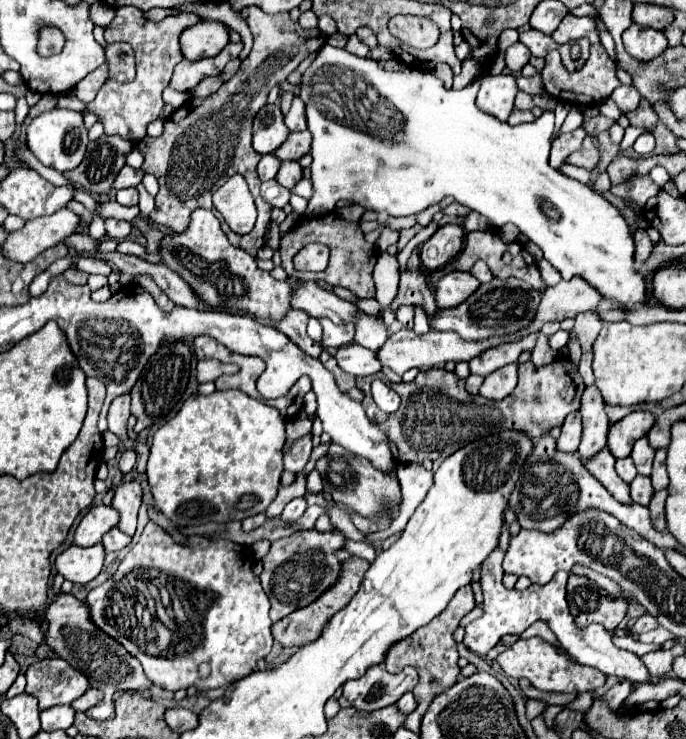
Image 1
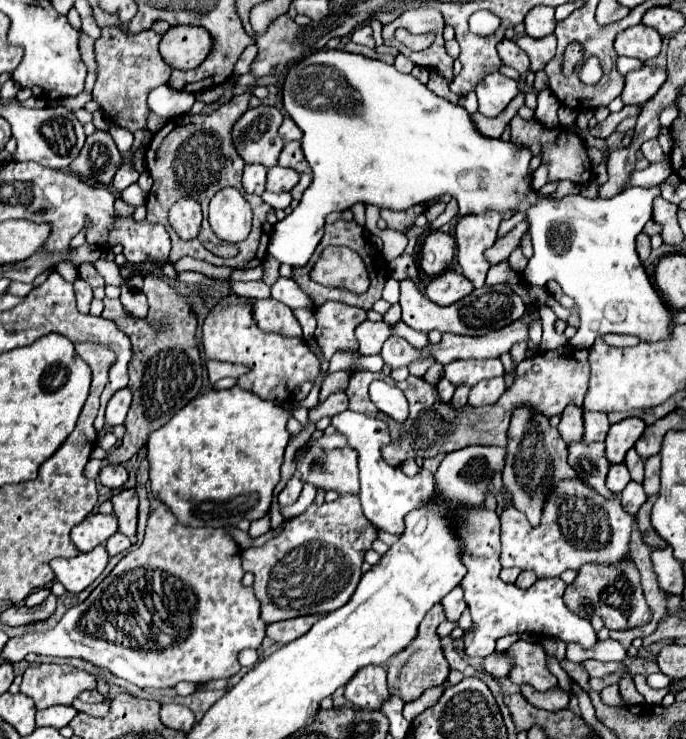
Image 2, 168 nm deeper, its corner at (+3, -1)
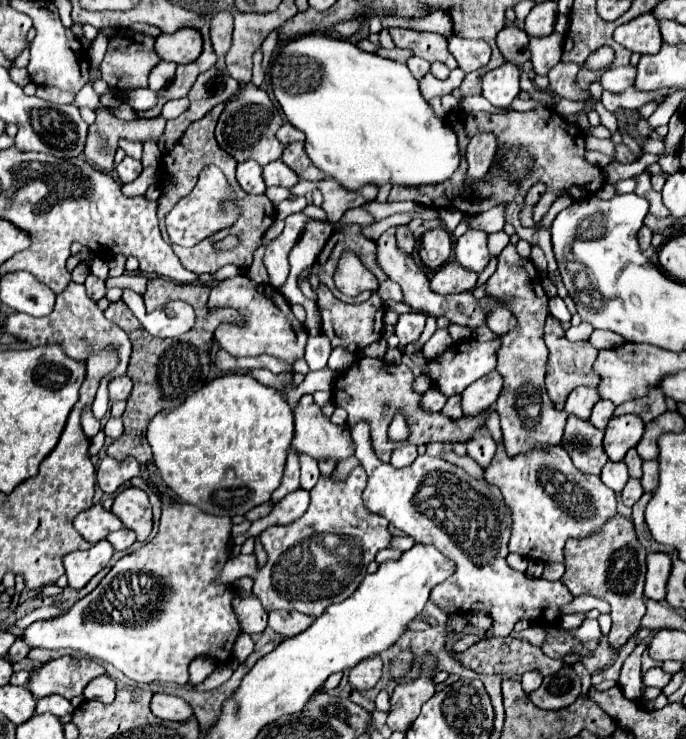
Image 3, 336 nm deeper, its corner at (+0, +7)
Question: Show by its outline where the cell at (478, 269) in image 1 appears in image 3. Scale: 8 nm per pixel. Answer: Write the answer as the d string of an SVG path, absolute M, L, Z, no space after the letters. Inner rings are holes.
M468 228L468 232L462 238L456 240L456 246L454 246L456 262L462 264L468 270L482 272L490 262L488 248L486 248L486 238L488 238L486 232Z

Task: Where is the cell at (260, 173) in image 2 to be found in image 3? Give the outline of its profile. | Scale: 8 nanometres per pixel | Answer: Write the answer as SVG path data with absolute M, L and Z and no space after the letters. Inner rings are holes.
M254 160L238 164L236 178L238 178L238 184L242 186L244 192L248 192L248 194L264 194L266 184L264 184L260 172L262 172L262 166L256 164Z

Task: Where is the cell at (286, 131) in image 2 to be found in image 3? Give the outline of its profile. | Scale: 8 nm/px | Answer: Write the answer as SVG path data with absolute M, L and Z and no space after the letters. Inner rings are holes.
M284 122L284 124L278 128L276 138L278 138L284 146L288 146L290 142L302 142L302 140L304 140L304 134L302 134L300 130L292 128L288 122Z

